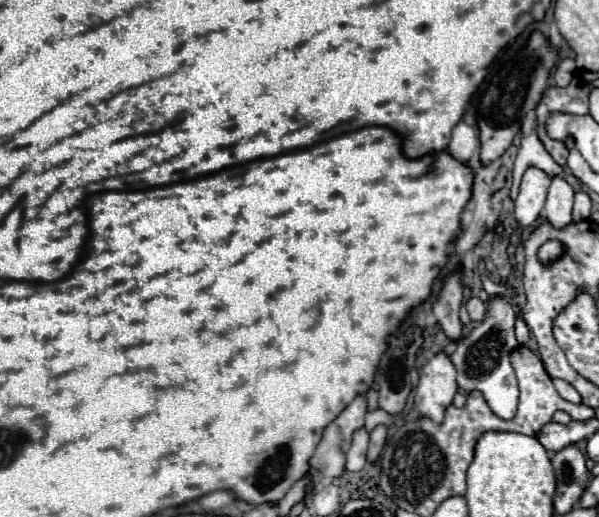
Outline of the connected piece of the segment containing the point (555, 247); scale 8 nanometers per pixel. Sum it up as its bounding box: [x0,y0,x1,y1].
[539,241,561,261]

